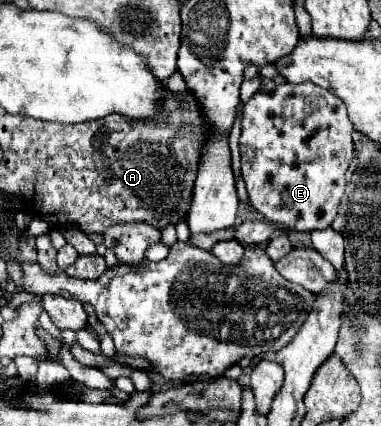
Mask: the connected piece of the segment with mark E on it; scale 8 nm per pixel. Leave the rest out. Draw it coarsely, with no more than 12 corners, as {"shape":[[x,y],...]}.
{"shape":[[280,83],[242,107],[252,207],[330,227],[352,161],[342,99]]}

